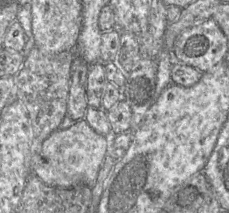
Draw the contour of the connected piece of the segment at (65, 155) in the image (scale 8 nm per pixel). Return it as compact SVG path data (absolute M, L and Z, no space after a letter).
M84 119L68 129L57 129L42 142L39 153L34 158L31 155L31 174L48 186L69 188L86 185L92 188L97 181L110 138L95 132Z

